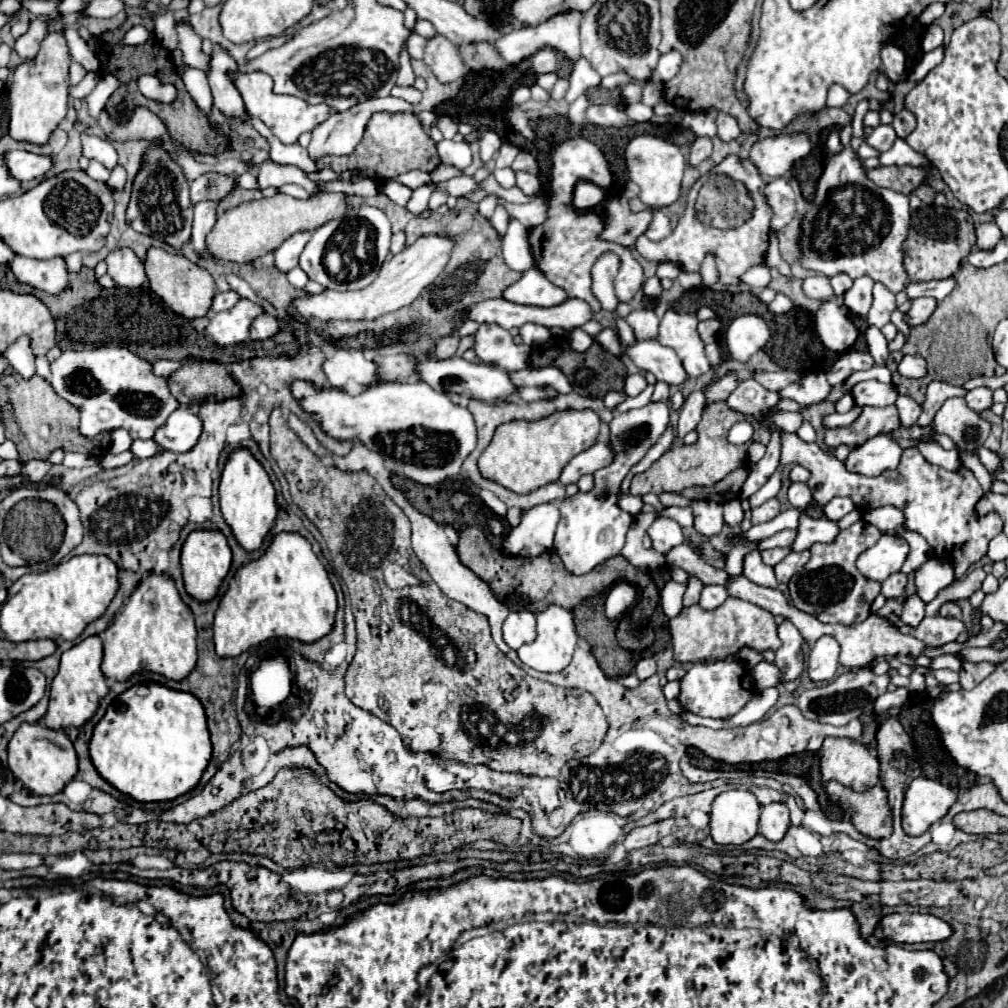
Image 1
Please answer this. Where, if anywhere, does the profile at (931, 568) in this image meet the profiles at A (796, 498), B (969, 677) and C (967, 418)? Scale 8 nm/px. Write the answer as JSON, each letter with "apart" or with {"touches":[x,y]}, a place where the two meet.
{"A":"apart","B":"apart","C":"apart"}

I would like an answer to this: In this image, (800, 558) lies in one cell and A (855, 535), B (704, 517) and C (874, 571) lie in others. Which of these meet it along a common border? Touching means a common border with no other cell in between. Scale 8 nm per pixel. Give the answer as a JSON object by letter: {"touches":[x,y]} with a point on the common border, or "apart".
{"A":{"touches":[802,566]},"B":"apart","C":"apart"}

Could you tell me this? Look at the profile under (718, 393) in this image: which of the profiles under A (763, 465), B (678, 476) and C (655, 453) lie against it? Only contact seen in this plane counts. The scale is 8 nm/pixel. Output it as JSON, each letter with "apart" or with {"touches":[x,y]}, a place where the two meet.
{"A":"apart","B":{"touches":[715,403]},"C":"apart"}

